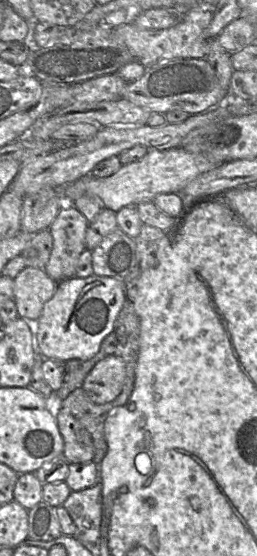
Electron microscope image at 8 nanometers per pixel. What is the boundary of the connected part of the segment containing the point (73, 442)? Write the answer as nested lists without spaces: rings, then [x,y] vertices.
[[[61,409],[56,411],[56,421],[64,441],[63,458],[69,464],[92,462],[94,445],[87,429],[71,414]]]

